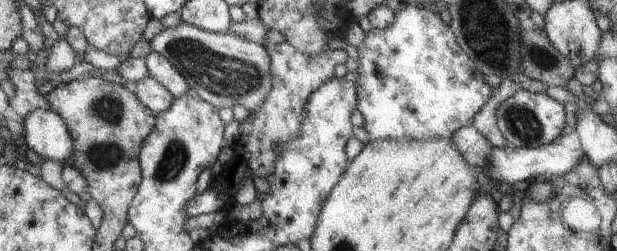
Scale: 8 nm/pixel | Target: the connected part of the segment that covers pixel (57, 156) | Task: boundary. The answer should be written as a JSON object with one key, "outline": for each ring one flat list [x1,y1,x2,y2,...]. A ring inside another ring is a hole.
{"outline":[[37,108,23,119,23,136,27,147,44,159,59,161,64,167,71,164,74,148,63,117,50,108]]}

